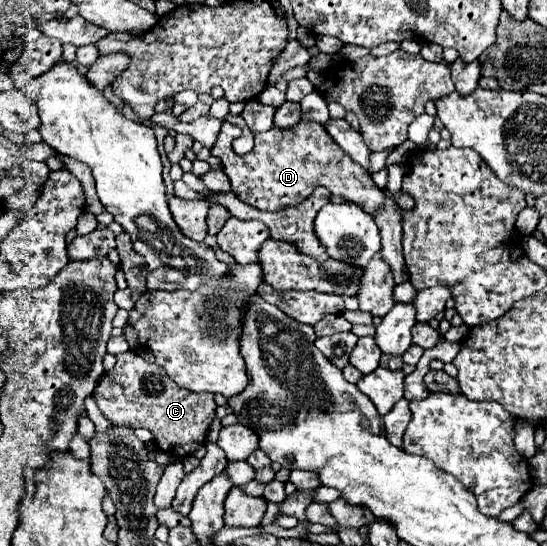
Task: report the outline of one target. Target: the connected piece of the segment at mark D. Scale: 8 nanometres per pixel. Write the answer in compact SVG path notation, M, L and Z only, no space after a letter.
M224 121L212 155L222 161L224 173L230 177L236 195L260 211L300 205L300 201L306 201L318 185L328 187L332 195L340 195L360 205L366 213L380 213L380 209L384 209L386 191L376 187L372 177L358 163L354 163L336 145L336 141L332 141L332 137L328 137L328 131L322 125L314 121L300 121L294 129L286 131L272 127L264 133L256 133L256 145L246 155L236 155L232 141L234 125Z

